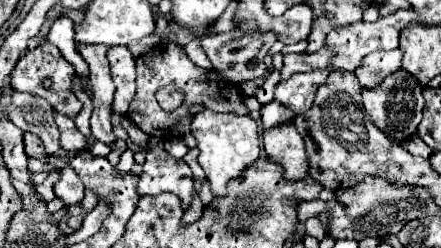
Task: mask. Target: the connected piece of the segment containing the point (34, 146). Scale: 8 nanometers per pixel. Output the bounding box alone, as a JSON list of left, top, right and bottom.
[23,132,46,161]

